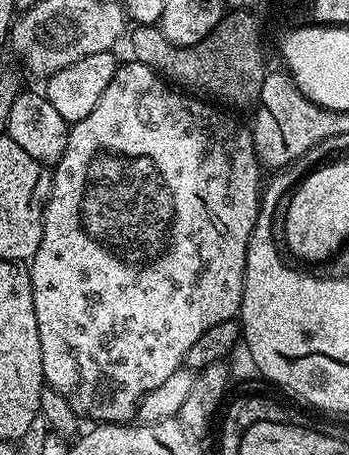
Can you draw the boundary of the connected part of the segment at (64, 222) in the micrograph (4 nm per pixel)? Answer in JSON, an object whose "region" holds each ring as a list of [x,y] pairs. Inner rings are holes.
{"region":[[[135,61],[121,62],[110,85],[98,97],[98,105],[82,121],[71,124],[62,157],[52,171],[52,188],[44,204],[42,241],[38,253],[30,261],[28,276],[32,282],[34,317],[38,321],[38,337],[42,341],[44,381],[53,387],[85,420],[101,423],[128,423],[137,414],[137,404],[144,395],[182,367],[190,345],[214,325],[231,320],[240,310],[244,296],[246,253],[256,214],[260,212],[262,164],[256,156],[251,130],[235,119],[235,114],[199,97],[173,89],[156,72]]]}

